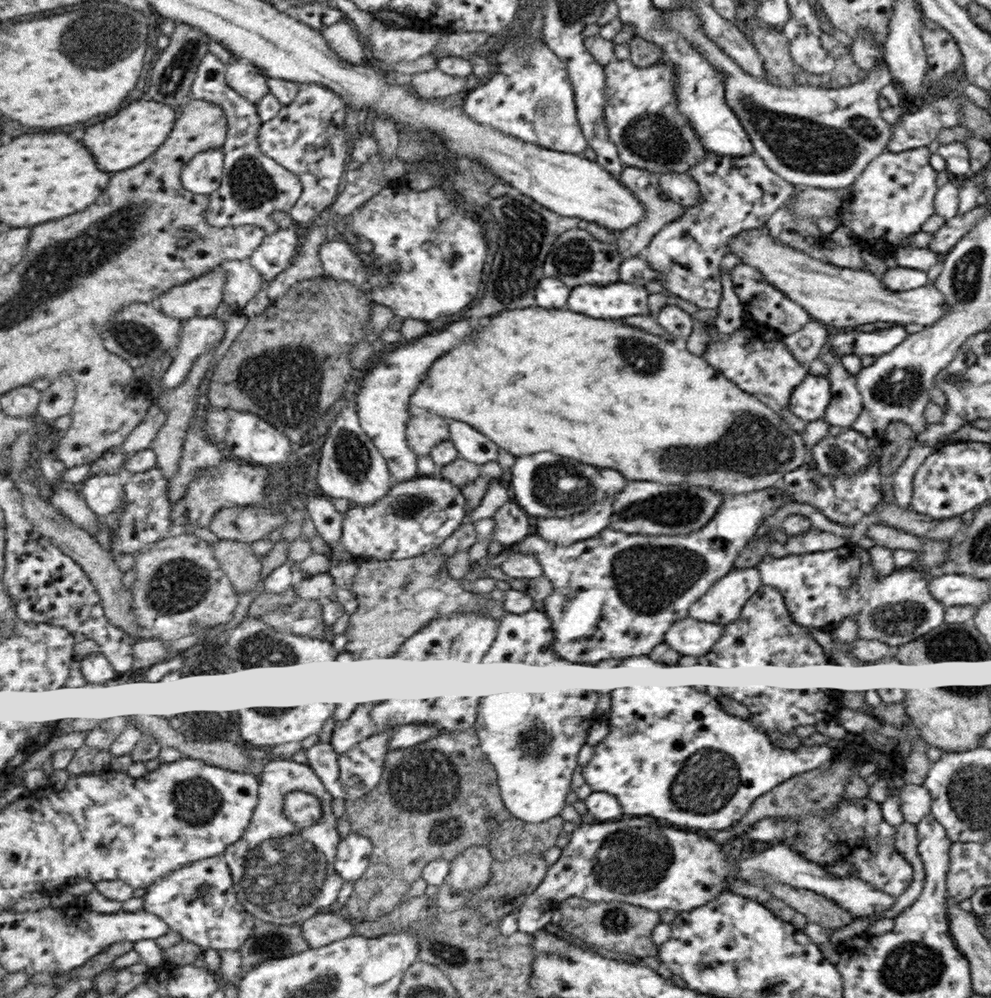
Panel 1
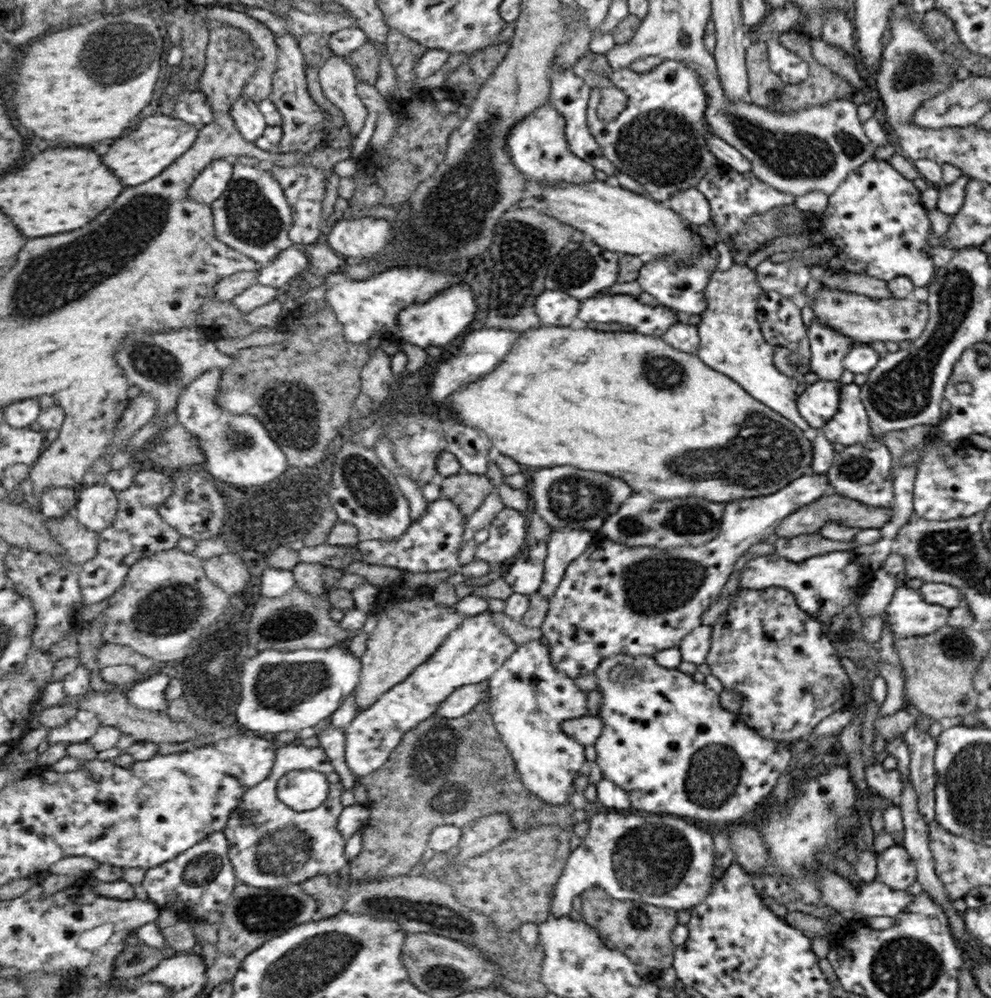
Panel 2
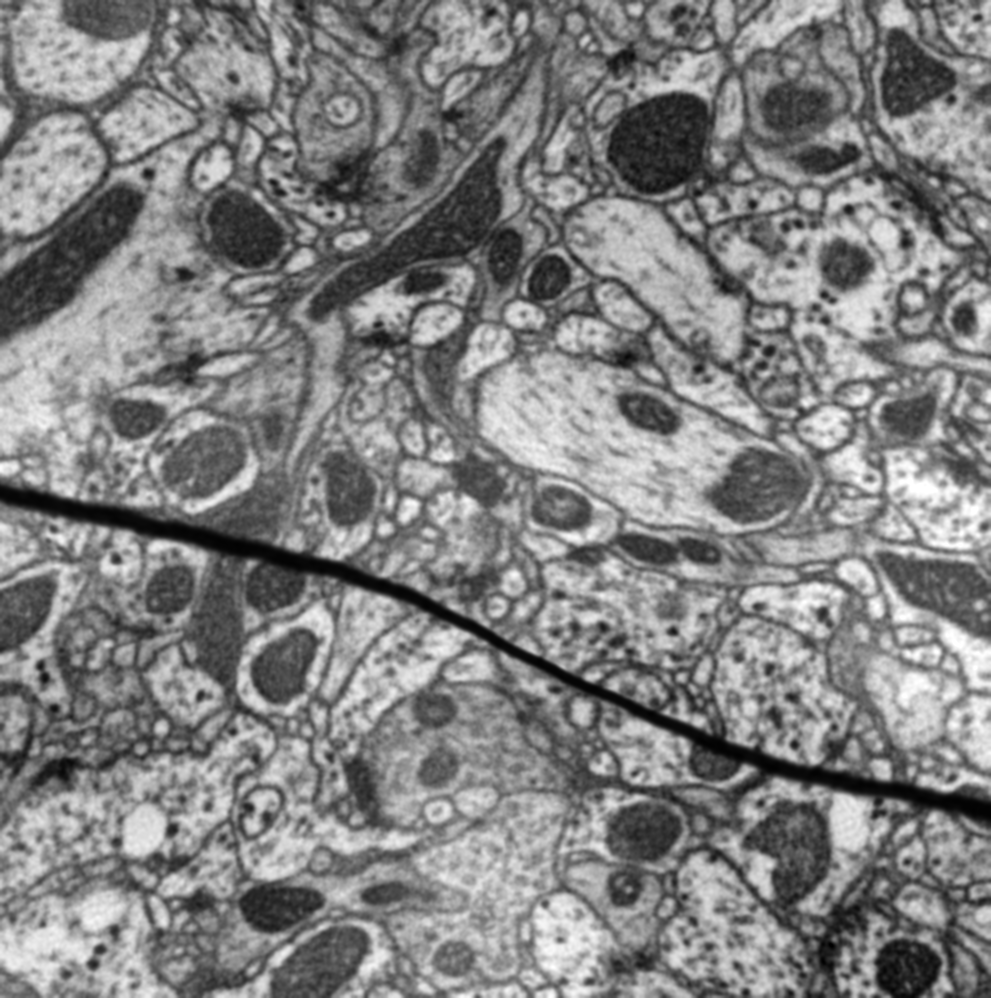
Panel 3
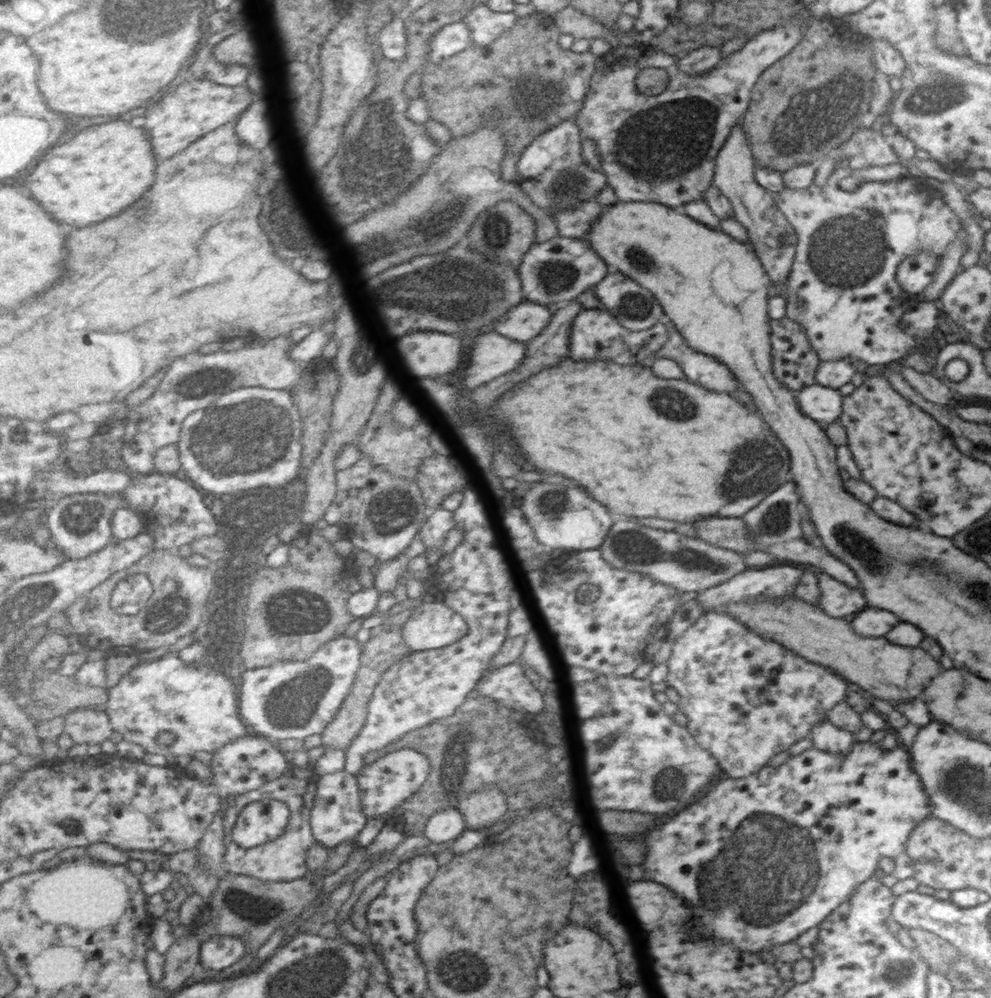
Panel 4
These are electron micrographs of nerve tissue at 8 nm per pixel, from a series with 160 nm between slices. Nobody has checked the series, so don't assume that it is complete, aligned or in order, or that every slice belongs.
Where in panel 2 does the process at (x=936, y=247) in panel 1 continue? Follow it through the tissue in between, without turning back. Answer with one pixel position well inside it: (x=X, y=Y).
(x=986, y=209)

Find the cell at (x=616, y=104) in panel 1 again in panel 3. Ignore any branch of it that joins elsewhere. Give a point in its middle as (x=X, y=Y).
(x=660, y=142)

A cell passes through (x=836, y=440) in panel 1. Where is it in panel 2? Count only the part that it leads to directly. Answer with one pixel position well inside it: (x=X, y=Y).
(x=863, y=472)

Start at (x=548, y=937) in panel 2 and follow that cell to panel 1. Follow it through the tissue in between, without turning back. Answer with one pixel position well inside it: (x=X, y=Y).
(x=560, y=972)

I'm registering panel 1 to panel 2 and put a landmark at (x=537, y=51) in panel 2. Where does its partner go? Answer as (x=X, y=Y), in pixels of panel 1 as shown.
(x=540, y=30)

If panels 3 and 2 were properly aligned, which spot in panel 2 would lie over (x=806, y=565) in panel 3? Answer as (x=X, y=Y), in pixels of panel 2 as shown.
(x=804, y=535)

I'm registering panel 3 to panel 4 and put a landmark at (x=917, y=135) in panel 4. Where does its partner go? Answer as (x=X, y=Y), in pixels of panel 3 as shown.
(x=895, y=135)

